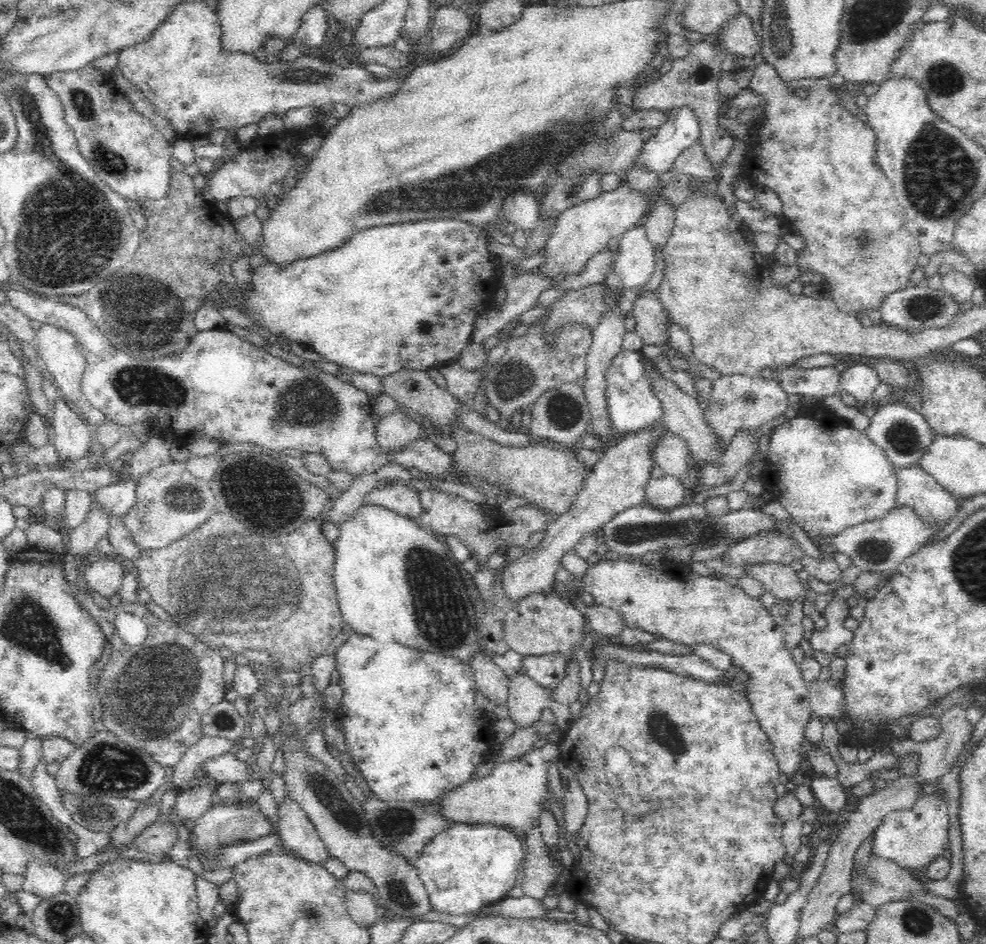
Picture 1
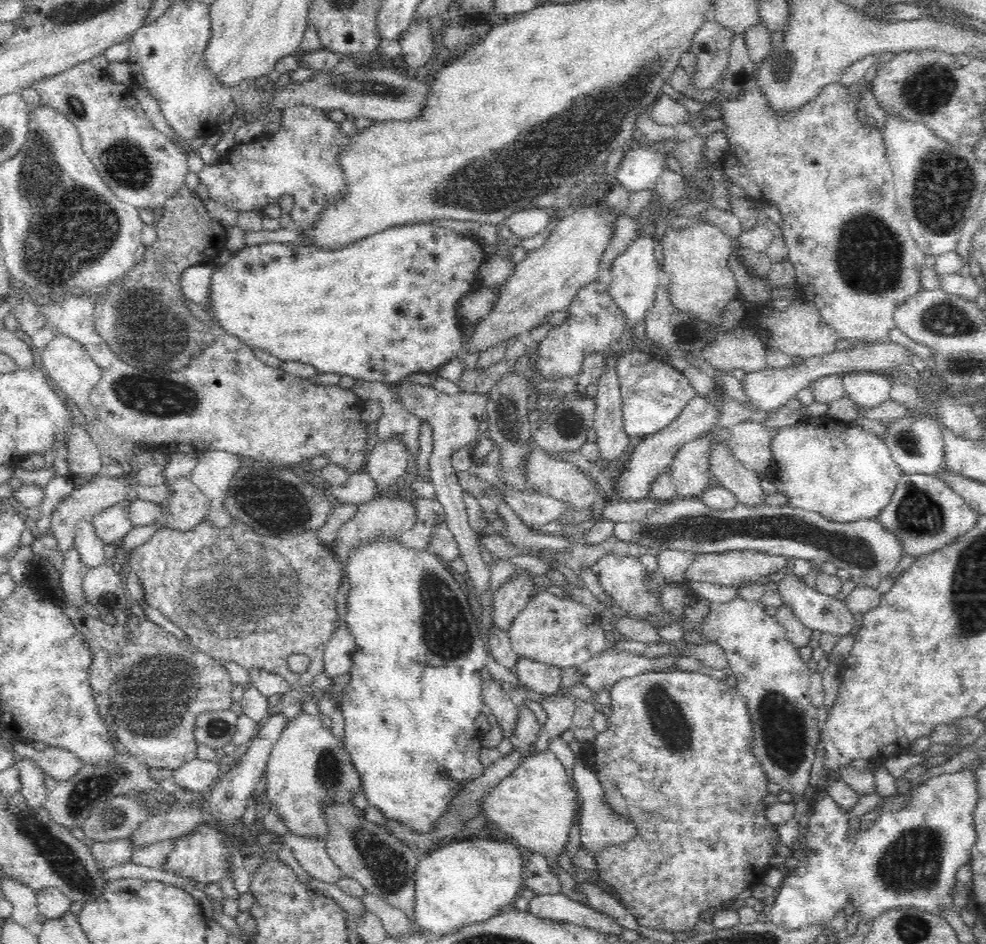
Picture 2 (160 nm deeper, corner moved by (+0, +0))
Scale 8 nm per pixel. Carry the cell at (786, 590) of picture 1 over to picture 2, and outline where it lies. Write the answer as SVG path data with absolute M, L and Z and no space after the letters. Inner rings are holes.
M790 570L785 571L776 577L778 583L778 592L782 595L784 602L800 619L804 626L810 627L813 631L827 632L836 636L844 636L854 633L859 624L858 617L846 606L844 599L841 597L828 596L820 594L812 588L808 588L798 576Z

